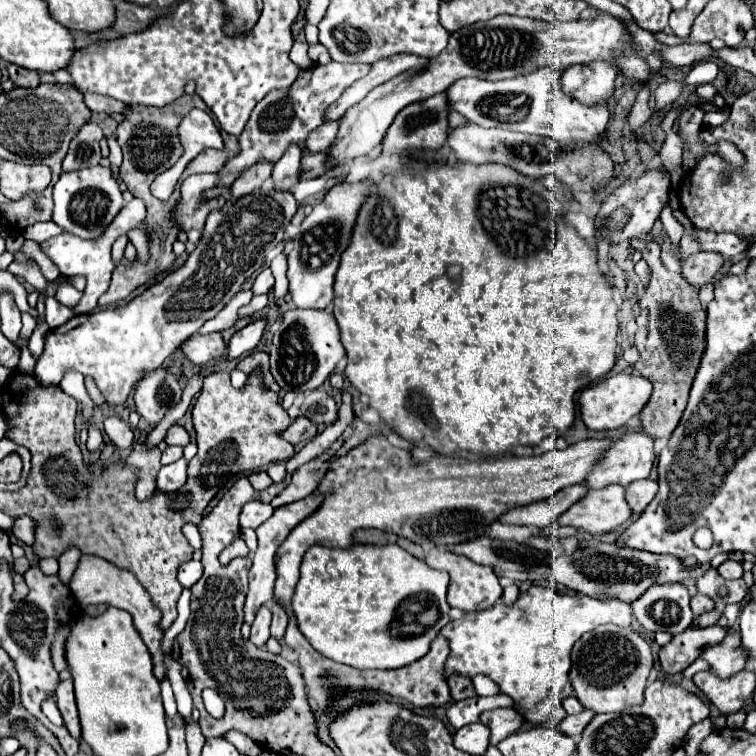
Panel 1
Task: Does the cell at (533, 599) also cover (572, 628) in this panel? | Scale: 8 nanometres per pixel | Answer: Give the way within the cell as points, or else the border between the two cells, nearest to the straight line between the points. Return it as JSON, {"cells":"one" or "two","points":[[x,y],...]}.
{"cells":"one","points":[[551,616]]}

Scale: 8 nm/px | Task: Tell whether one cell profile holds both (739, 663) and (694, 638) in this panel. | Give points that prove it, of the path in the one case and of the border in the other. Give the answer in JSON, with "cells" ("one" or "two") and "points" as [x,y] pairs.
{"cells":"two","points":[[700,658],[703,649],[721,643],[728,635],[728,632]]}

